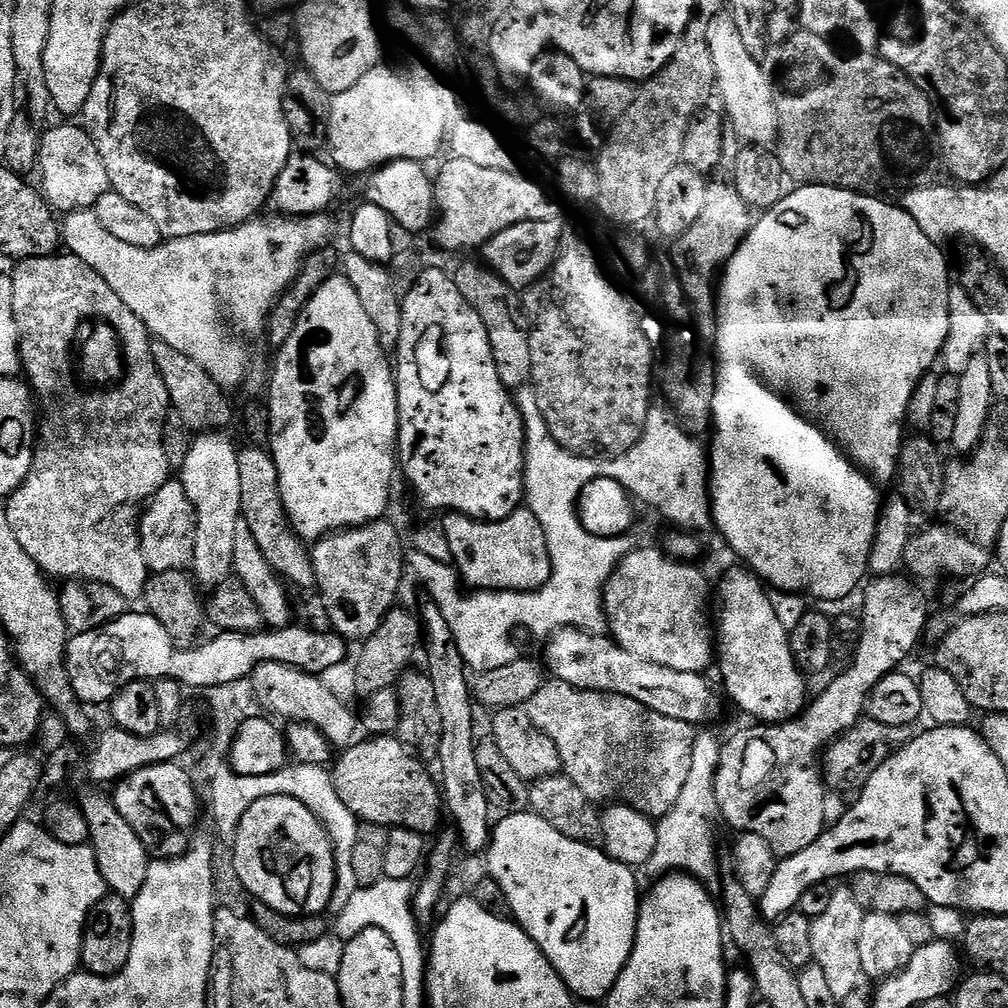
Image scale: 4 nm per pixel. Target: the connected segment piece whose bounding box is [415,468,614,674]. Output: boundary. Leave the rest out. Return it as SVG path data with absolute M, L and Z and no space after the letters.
M536 468L536 484L532 484L532 495L526 498L530 510L536 515L540 530L544 533L544 547L548 554L550 571L548 579L535 590L527 592L498 592L495 590L472 590L469 596L460 592L462 581L453 565L417 555L416 572L420 580L428 584L427 595L442 612L442 617L450 626L453 642L473 673L479 674L498 670L498 666L506 666L518 659L516 644L512 635L516 628L525 628L536 636L551 637L561 630L586 632L590 636L602 636L609 631L608 616L604 612L604 588L614 571L614 564L606 558L605 541L597 540L582 526L578 515L578 497L583 488L580 480L564 480L564 472L556 468L556 472L548 472L548 468Z

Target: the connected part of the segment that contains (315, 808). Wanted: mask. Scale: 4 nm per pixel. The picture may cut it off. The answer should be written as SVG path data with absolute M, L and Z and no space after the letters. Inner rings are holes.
M308 765L304 772L298 772L298 784L292 790L294 792L287 792L285 796L302 802L304 810L312 812L314 819L326 829L327 839L335 849L333 858L336 863L336 885L333 890L333 898L327 901L326 908L332 911L333 917L338 917L342 914L342 910L346 910L350 898L354 898L356 889L361 887L358 878L354 878L354 862L351 854L351 849L356 845L357 834L360 831L359 821L338 798L337 791L334 790L332 775L325 765Z

